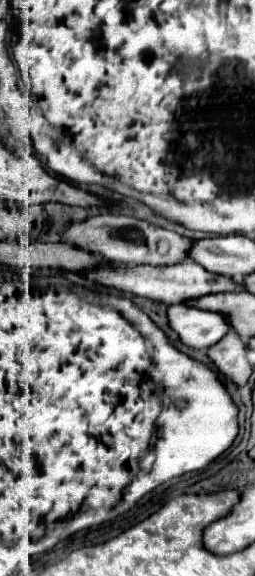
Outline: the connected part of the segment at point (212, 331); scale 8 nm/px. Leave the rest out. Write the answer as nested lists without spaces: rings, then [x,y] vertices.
[[[174,304],[168,308],[168,320],[172,330],[178,332],[180,340],[192,348],[212,348],[230,332],[230,322],[220,312],[190,308]]]

